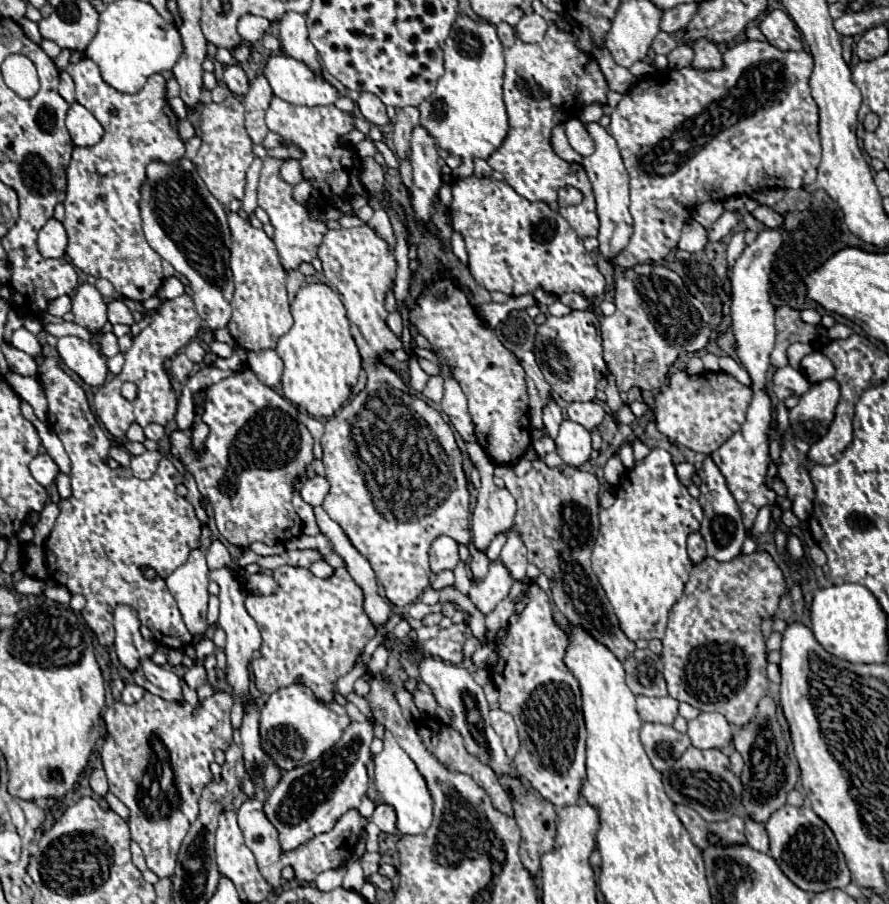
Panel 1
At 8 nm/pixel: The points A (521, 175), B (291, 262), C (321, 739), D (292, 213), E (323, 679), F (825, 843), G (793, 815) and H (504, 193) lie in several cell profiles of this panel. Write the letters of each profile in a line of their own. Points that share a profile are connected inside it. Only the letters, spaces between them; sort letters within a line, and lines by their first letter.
A
B D
C
E
F G
H

